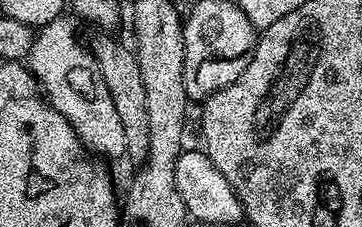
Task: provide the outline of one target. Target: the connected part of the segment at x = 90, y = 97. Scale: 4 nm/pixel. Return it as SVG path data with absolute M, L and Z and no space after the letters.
M63 17L37 28L28 56L30 73L38 82L46 102L69 121L83 147L99 156L111 155L121 160L126 154L123 126L105 87L104 77L98 72L97 61L78 40L74 32L75 20L69 18Z

